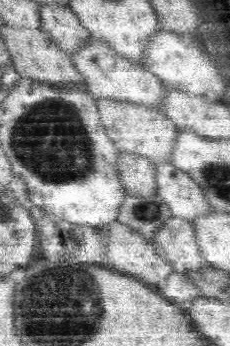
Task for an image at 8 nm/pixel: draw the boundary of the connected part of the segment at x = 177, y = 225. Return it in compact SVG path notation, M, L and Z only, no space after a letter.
M174 217L158 230L152 241L156 251L166 258L178 273L212 267L202 257L194 222Z

